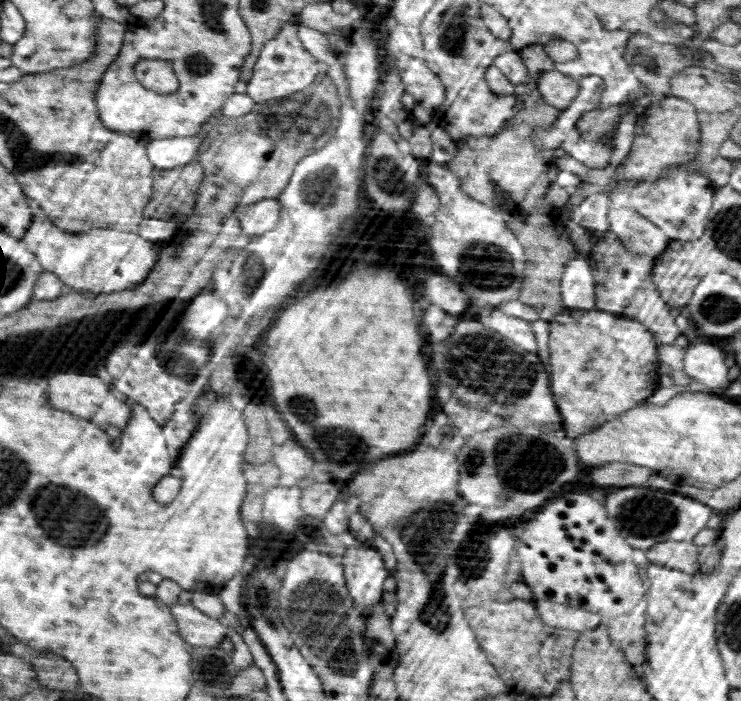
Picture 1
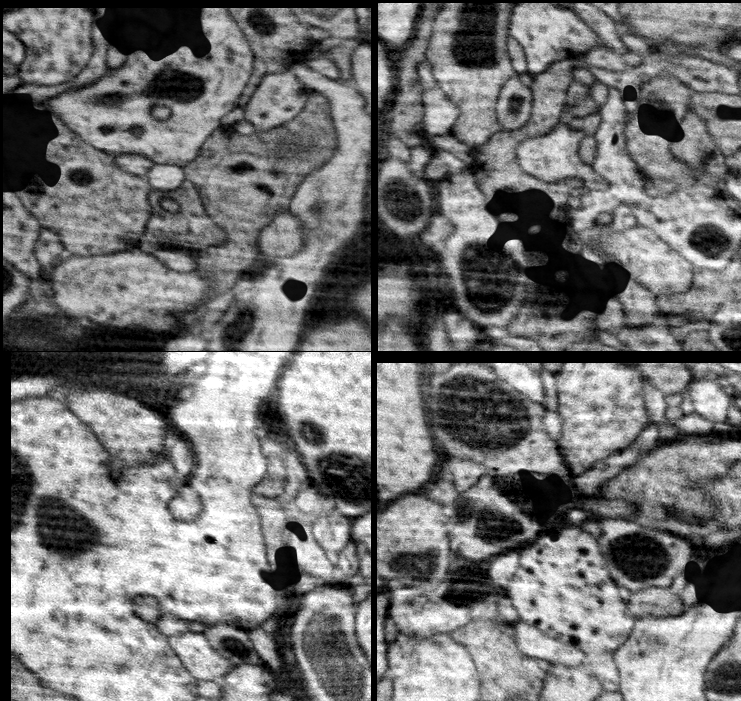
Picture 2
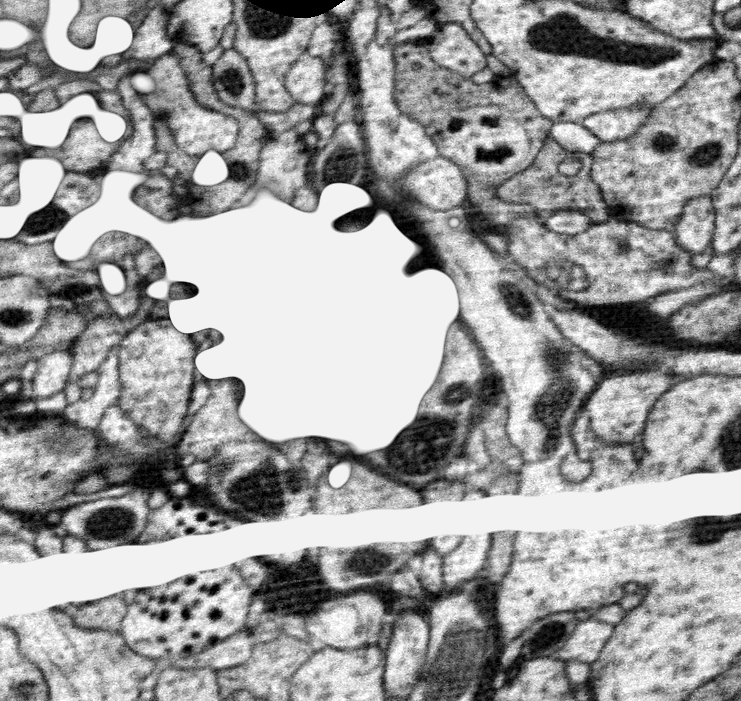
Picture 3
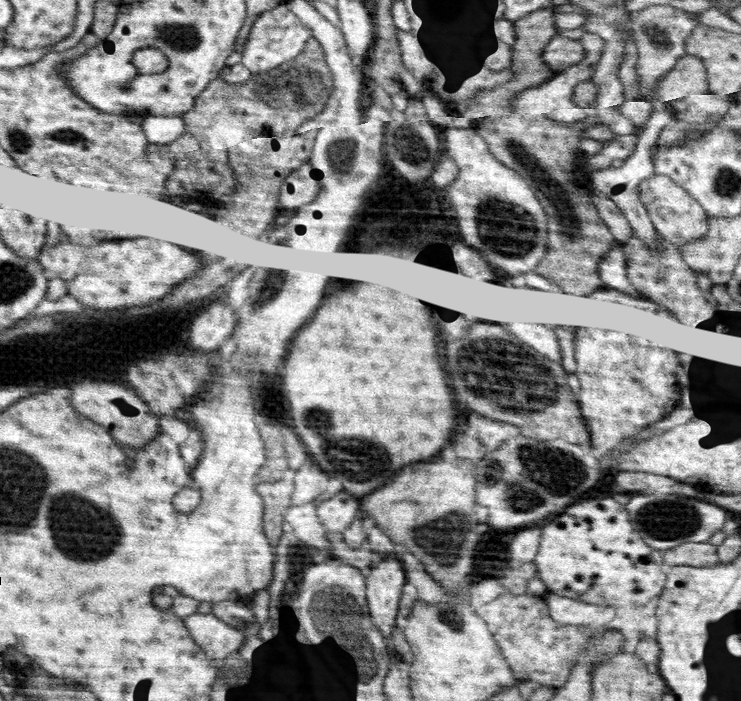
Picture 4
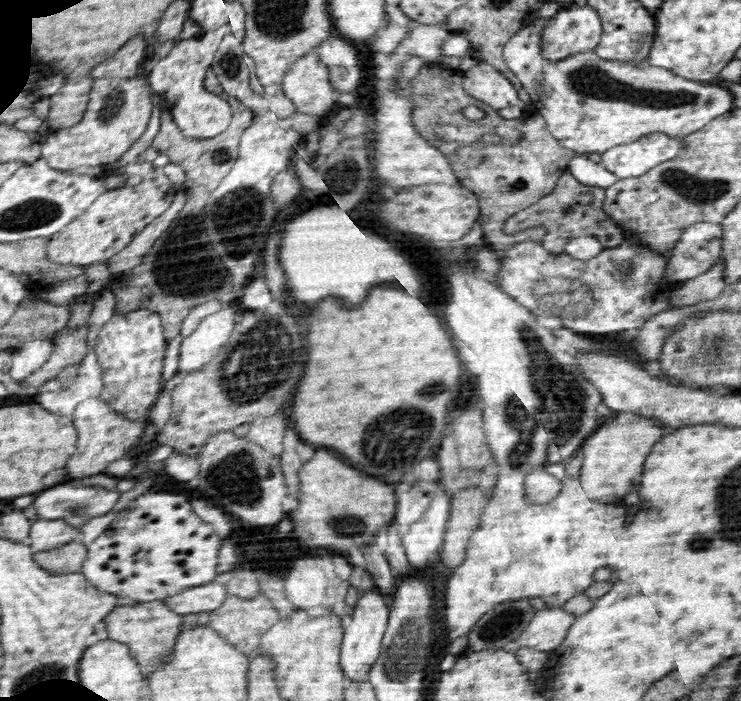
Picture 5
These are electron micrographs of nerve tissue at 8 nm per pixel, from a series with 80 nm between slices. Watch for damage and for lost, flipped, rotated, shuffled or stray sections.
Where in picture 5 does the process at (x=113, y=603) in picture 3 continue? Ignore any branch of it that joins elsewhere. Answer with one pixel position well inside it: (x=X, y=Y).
(x=65, y=560)

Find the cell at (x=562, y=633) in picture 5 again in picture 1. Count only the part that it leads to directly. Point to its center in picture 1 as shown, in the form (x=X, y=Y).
(x=199, y=630)

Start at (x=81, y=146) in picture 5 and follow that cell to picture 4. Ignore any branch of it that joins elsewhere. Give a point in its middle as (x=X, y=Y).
(x=660, y=31)

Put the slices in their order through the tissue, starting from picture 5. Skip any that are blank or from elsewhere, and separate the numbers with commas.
5, 3, 2, 4, 1

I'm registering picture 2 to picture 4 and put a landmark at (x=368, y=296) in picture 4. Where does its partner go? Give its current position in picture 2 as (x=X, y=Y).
(x=349, y=327)

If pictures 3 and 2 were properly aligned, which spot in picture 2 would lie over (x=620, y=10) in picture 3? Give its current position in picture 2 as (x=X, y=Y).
(x=113, y=56)

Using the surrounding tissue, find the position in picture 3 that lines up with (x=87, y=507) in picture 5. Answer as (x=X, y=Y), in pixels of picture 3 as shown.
(x=118, y=520)

